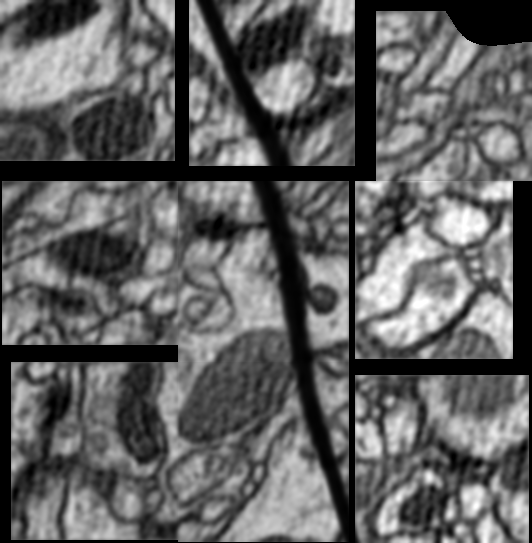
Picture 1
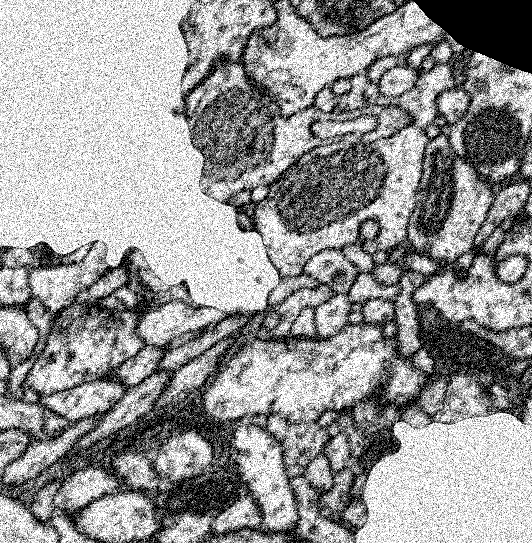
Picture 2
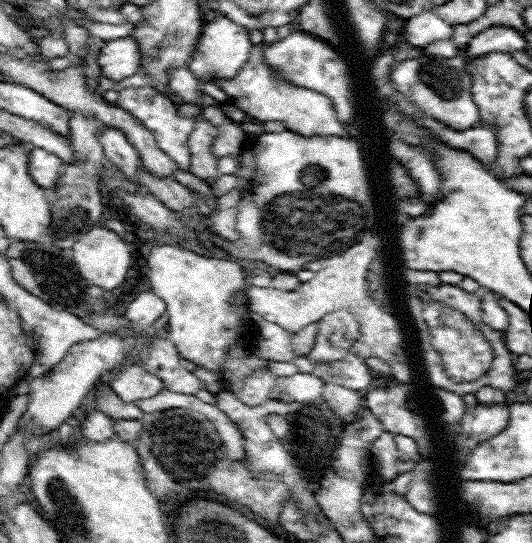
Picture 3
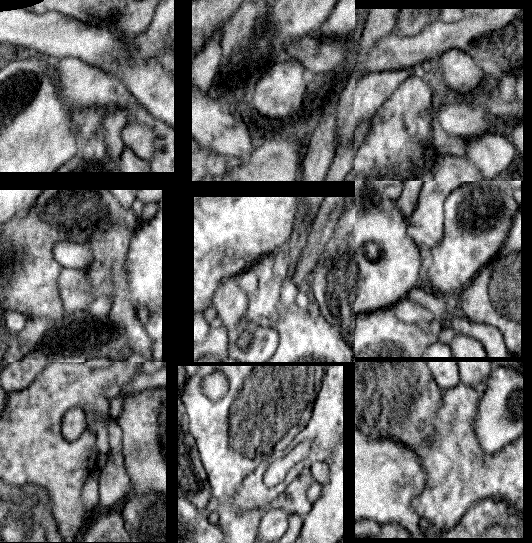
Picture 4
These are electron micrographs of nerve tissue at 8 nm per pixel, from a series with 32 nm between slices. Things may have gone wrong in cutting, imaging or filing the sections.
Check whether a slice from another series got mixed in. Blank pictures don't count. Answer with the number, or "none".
none

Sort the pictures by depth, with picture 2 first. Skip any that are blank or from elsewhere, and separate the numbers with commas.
2, 4, 1, 3

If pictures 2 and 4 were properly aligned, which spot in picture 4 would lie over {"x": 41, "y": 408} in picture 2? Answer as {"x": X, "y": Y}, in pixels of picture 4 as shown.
{"x": 402, "y": 68}

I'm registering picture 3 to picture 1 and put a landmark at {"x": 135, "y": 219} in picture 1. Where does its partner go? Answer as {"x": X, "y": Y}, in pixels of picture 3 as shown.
{"x": 272, "y": 418}

